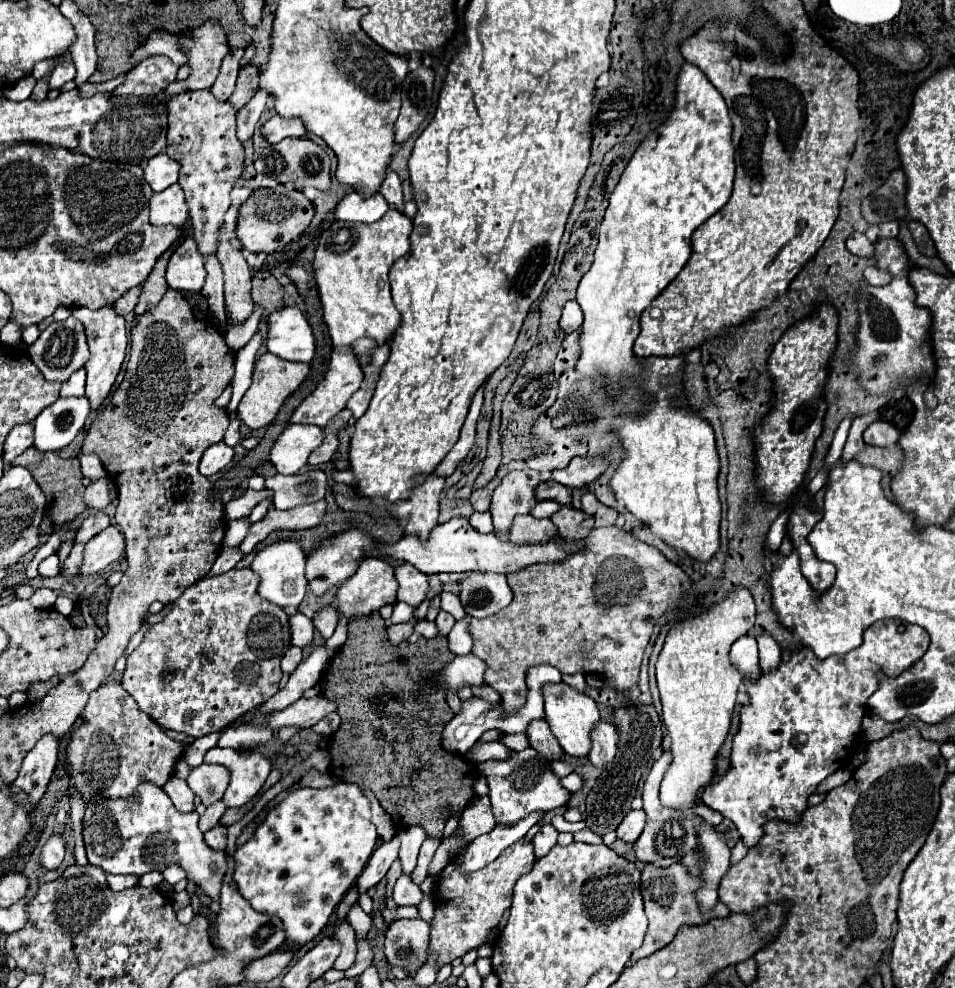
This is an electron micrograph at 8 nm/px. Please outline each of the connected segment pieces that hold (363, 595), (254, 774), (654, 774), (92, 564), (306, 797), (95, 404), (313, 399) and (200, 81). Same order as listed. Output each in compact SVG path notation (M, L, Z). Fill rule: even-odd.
M368 557L360 563L356 575L352 575L350 579L346 579L340 587L338 587L338 593L336 593L336 603L340 607L340 611L344 611L344 619L338 621L338 627L334 631L334 635L326 641L326 647L336 651L338 647L342 647L346 643L346 625L348 625L348 619L352 615L364 615L364 613L372 613L372 611L378 611L380 607L384 605L390 605L390 603L396 603L396 591L398 591L398 581L394 577L394 567L390 563L386 563L384 559L380 557Z
M212 747L204 763L218 763L230 769L232 779L230 787L224 793L224 803L228 807L242 807L246 805L264 785L268 773L270 773L270 761L262 757L256 751L232 751L232 749L220 749Z
M664 749L662 755L654 761L654 765L644 781L642 799L644 799L644 811L646 811L646 827L644 827L642 835L638 837L638 841L634 843L634 853L636 853L638 861L654 863L656 867L668 867L670 863L680 861L688 851L694 851L696 847L700 847L700 841L698 841L698 835L696 835L692 821L688 821L682 811L664 807L658 799L660 781L664 777L666 769L670 767L670 761L672 761L672 753L670 753L670 749Z
M110 525L108 529L104 529L100 535L92 537L86 543L82 575L98 573L98 571L106 569L110 563L118 561L124 555L124 549L126 549L124 535L120 533L118 527Z
M336 783L328 789L300 787L270 811L250 841L236 849L234 881L258 913L282 919L288 945L304 947L320 935L338 903L356 883L376 847L376 837L376 827L370 821L370 801L362 795L360 787L352 783Z
M102 307L100 311L90 311L90 309L72 309L72 315L76 315L76 319L80 319L84 323L86 329L86 337L88 337L88 347L90 347L90 361L86 363L86 397L90 401L90 409L96 411L102 401L108 397L116 375L120 373L124 355L126 355L126 347L128 347L128 337L126 337L126 325L124 325L124 317L116 315L112 311L112 307Z
M334 351L328 371L324 375L324 379L318 383L318 387L296 407L296 411L292 413L290 421L292 423L310 423L310 425L318 425L324 427L336 413L340 413L346 407L346 401L350 399L350 395L360 387L362 383L362 369L354 357L352 351Z
M204 23L198 29L192 29L184 35L178 35L182 49L188 53L188 65L192 67L192 75L186 81L176 81L172 85L168 85L162 93L162 101L168 101L172 97L176 97L178 93L184 91L200 91L200 89L210 89L218 77L218 69L222 59L230 53L230 47L224 39L224 31L220 31L220 27L216 27L216 23Z

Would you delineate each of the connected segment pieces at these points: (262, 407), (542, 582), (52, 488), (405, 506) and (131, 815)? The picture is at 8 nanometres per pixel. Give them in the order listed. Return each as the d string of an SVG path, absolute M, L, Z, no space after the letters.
M262 353L256 359L254 365L254 373L252 373L252 385L246 391L244 399L238 405L236 415L242 419L244 425L248 425L250 429L262 429L266 425L272 423L272 419L276 417L280 405L284 403L284 399L294 393L308 377L310 373L310 365L306 363L292 363L292 361L282 361L272 353Z
M620 527L594 529L586 537L584 551L570 555L562 563L532 565L510 573L508 583L514 593L512 603L490 617L470 619L468 625L474 639L472 653L488 665L484 681L500 693L506 713L518 711L518 707L524 705L526 671L540 663L550 663L560 669L560 673L584 671L604 675L604 679L614 683L618 691L630 693L638 681L642 655L650 641L654 623L690 587L688 575L678 565L670 563L656 547L634 539Z
M30 447L26 449L12 465L22 465L26 467L34 479L38 481L40 489L46 493L46 517L50 523L56 525L68 525L76 517L84 517L86 505L84 505L84 485L82 485L82 471L80 471L80 459L62 459L58 453L52 455L36 455L36 449Z
M428 475L426 483L412 491L408 501L400 501L396 505L386 503L386 507L396 515L398 521L408 519L404 533L416 533L420 539L426 539L432 527L438 525L438 495L444 487L444 477Z
M152 783L140 785L138 795L140 799L96 797L88 803L82 833L90 865L102 867L106 873L142 877L144 873L164 871L168 865L180 863L188 877L192 877L206 895L218 901L222 877L224 883L234 883L232 875L228 877L230 863L226 863L226 851L214 851L204 843L202 831L198 829L198 813L180 813L164 789Z

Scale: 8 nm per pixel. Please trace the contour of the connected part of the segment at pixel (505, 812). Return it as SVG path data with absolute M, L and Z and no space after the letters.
M526 747L524 751L512 751L512 755L506 761L487 760L479 765L478 769L488 779L488 797L492 801L494 817L498 823L504 825L516 823L536 809L552 811L556 807L562 807L572 797L572 793L562 787L560 777L550 769L550 759L542 759L542 755L536 753L532 747Z

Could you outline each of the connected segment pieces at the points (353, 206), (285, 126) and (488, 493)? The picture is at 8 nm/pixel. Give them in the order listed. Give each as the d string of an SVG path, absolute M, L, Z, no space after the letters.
M348 193L336 207L334 217L340 221L350 221L350 223L374 223L380 217L384 217L384 213L390 209L390 205L386 203L386 199L376 193L370 199L362 199L362 195L356 193Z
M274 115L262 125L262 135L268 143L274 145L286 137L304 137L306 129L300 121L286 121L286 119L280 119L278 115Z
M490 481L486 487L482 489L476 489L470 497L470 503L474 507L474 511L488 511L490 509L490 497L492 497L492 491L496 489L496 483Z

